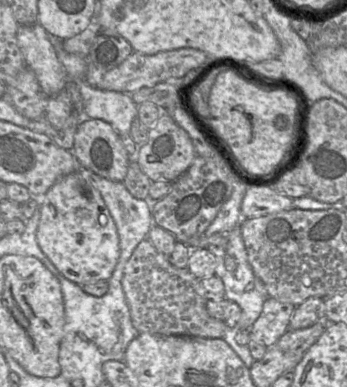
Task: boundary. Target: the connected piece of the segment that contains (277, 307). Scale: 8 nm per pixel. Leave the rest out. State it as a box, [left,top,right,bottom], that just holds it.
[249,297,295,347]

